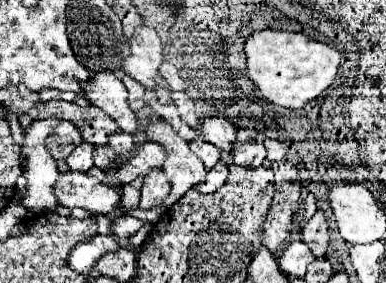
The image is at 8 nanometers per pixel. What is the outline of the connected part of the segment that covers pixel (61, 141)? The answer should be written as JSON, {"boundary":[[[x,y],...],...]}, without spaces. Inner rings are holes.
{"boundary":[[[62,121],[56,125],[54,133],[46,139],[46,149],[50,151],[50,155],[54,159],[66,159],[66,155],[72,153],[74,147],[80,145],[80,133],[76,133],[76,127],[72,127],[72,123]]]}

